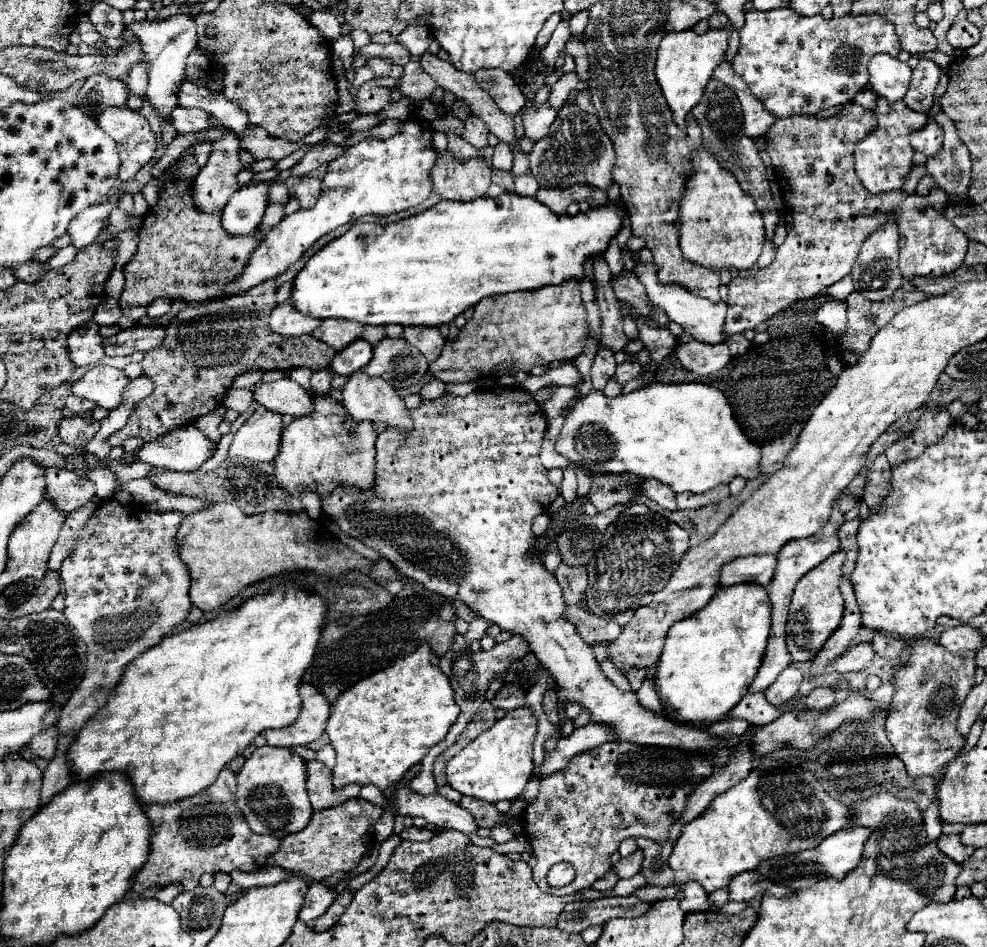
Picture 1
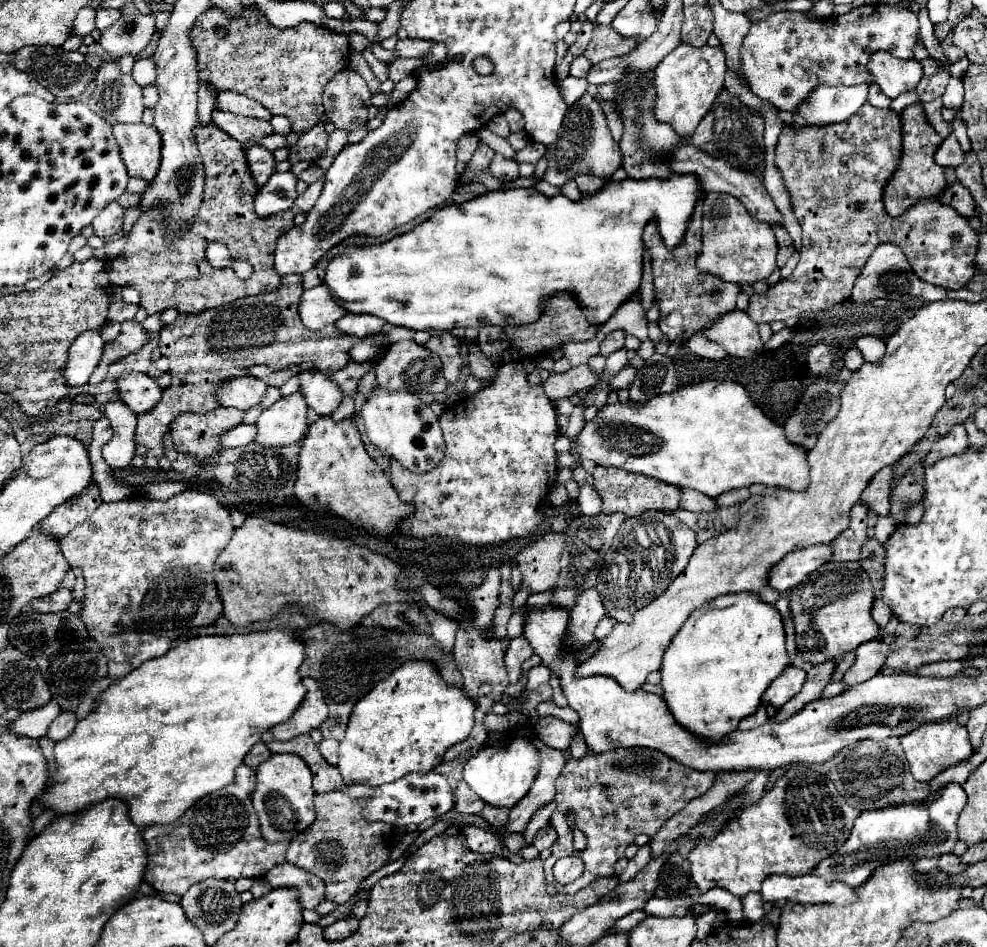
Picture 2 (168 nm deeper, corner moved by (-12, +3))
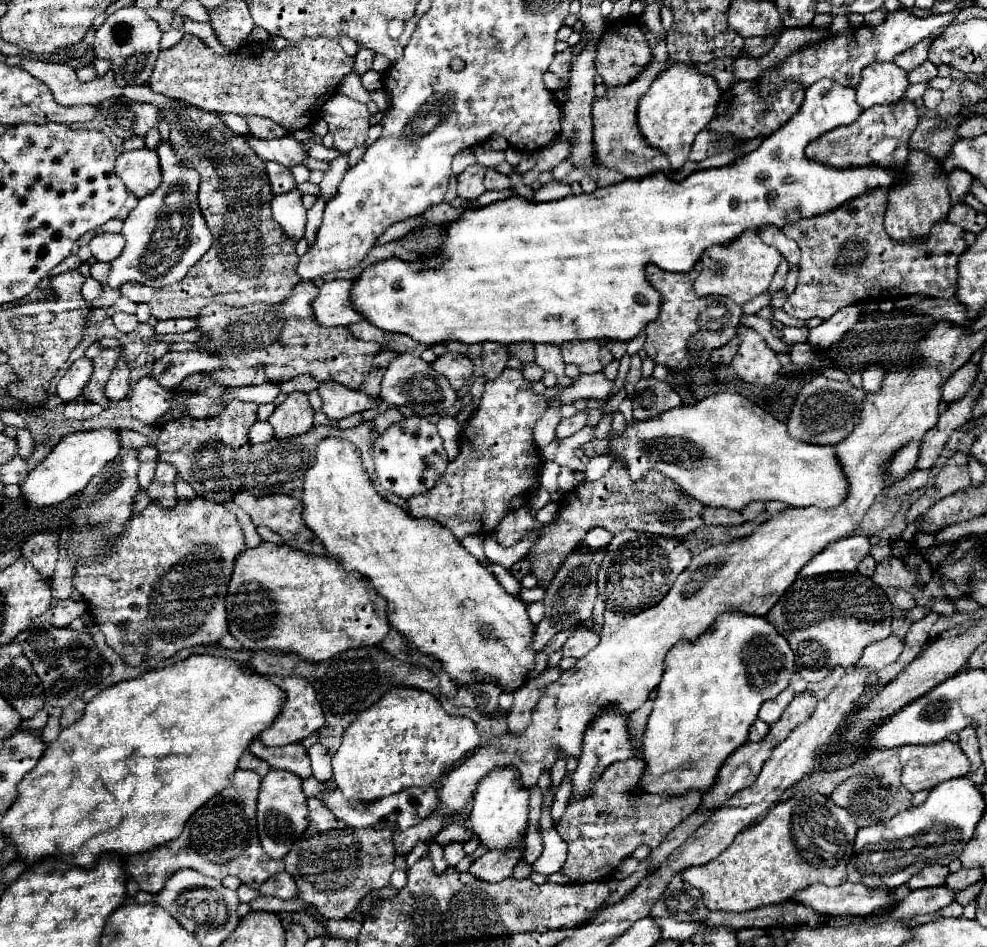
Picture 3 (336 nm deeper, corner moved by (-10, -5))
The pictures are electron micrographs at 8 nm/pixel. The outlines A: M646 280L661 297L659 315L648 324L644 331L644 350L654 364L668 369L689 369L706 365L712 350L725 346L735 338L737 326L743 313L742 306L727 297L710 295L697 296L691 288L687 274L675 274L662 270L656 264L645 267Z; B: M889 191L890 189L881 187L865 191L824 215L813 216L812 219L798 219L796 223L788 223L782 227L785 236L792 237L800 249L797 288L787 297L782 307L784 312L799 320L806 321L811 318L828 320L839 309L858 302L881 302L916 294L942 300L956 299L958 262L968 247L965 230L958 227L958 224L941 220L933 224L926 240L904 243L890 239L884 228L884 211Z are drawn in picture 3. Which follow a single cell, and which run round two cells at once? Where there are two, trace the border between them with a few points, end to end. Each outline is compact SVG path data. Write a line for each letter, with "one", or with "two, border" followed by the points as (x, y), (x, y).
A: one
B: one

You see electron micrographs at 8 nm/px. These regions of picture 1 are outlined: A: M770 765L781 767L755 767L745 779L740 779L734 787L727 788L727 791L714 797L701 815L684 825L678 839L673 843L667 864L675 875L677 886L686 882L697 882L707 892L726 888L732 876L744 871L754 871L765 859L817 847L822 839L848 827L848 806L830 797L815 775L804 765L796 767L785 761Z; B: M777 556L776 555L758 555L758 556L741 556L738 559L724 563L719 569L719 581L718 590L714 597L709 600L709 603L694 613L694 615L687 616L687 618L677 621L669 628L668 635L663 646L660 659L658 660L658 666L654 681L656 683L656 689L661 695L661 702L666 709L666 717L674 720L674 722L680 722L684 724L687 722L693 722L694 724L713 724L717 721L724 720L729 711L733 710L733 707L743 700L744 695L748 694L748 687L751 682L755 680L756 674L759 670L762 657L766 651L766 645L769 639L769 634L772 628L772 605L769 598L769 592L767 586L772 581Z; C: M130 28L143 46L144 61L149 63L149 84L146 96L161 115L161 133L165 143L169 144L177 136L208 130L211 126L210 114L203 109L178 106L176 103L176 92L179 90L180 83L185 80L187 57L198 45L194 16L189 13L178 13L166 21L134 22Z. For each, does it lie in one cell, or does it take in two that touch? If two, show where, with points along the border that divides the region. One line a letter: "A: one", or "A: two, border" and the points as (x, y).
A: one
B: two, border (766, 587), (752, 581), (747, 581), (718, 588)
C: two, border (177, 106), (170, 114), (172, 124), (178, 135)

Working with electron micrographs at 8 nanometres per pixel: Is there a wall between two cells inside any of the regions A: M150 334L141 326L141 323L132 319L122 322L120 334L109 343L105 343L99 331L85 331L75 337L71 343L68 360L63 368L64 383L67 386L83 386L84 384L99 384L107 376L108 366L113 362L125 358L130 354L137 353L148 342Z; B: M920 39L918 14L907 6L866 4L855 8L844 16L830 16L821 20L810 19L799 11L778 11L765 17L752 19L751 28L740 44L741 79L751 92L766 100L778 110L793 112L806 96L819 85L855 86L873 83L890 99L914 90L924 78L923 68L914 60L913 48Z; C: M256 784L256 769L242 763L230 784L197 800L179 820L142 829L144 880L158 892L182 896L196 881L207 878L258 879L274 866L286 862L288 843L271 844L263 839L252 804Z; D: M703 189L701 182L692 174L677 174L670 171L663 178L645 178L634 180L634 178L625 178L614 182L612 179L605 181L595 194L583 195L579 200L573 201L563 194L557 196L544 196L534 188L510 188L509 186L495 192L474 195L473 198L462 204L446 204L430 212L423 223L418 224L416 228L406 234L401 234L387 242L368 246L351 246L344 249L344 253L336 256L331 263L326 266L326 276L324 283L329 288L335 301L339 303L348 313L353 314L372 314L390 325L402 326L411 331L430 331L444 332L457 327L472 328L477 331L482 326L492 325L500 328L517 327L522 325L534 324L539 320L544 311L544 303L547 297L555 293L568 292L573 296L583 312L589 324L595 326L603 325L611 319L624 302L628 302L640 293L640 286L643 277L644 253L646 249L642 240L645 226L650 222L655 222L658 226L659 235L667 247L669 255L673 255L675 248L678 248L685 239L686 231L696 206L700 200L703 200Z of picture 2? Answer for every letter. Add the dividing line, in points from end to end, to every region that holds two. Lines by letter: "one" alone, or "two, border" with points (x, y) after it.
A: two, border (106, 343), (100, 360), (92, 371), (88, 382)
B: two, border (911, 57), (904, 59), (883, 50), (876, 51), (868, 59), (865, 67), (872, 82)
C: one
D: one

